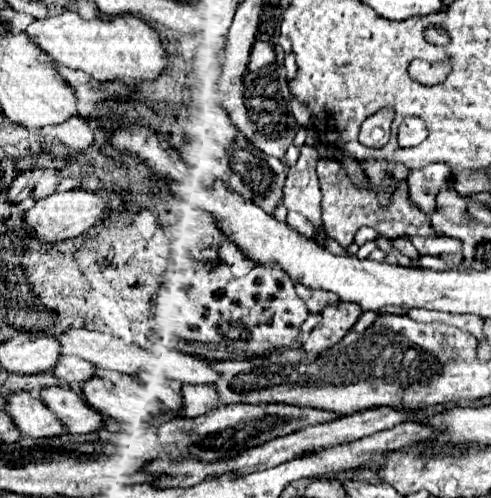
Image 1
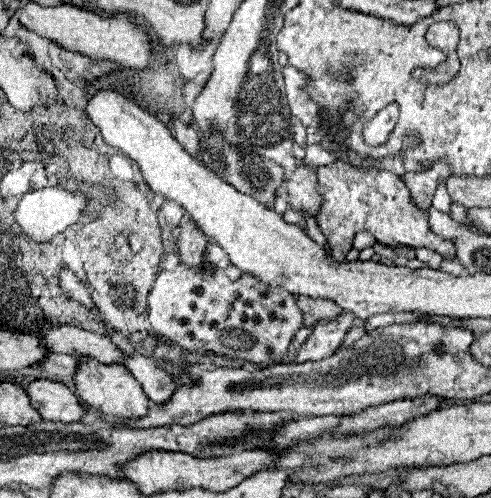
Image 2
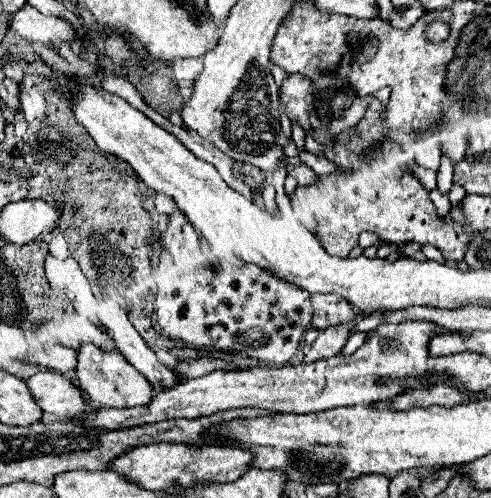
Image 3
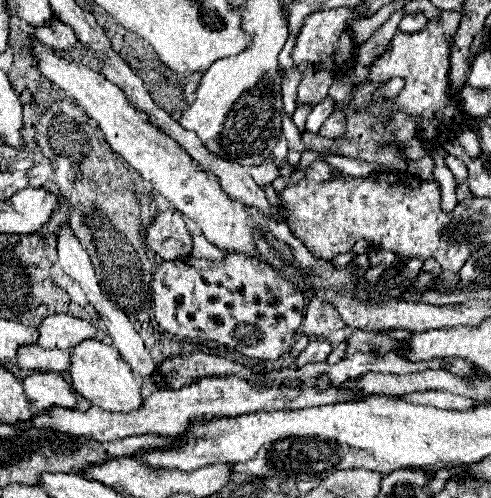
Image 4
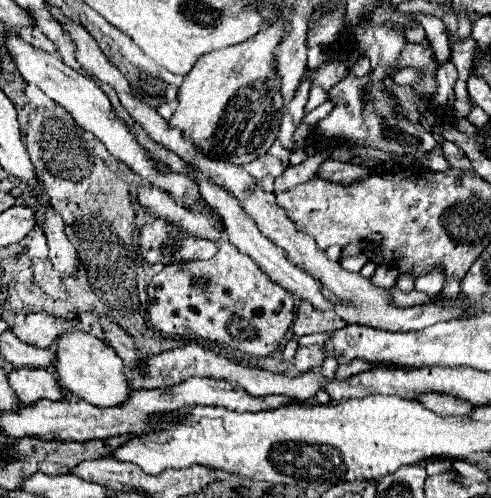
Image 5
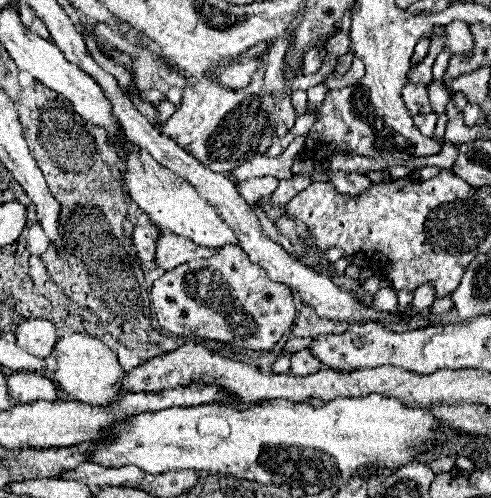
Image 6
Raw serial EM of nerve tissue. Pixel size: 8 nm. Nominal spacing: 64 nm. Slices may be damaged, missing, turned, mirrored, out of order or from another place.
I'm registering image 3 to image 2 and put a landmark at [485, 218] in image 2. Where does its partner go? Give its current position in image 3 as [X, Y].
[489, 209]

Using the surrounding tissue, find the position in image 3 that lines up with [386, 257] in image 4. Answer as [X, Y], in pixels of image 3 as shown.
[390, 253]

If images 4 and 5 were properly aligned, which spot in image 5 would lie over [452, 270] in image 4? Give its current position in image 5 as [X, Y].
[460, 265]

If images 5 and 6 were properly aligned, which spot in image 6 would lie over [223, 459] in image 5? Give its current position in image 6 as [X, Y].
[219, 460]

